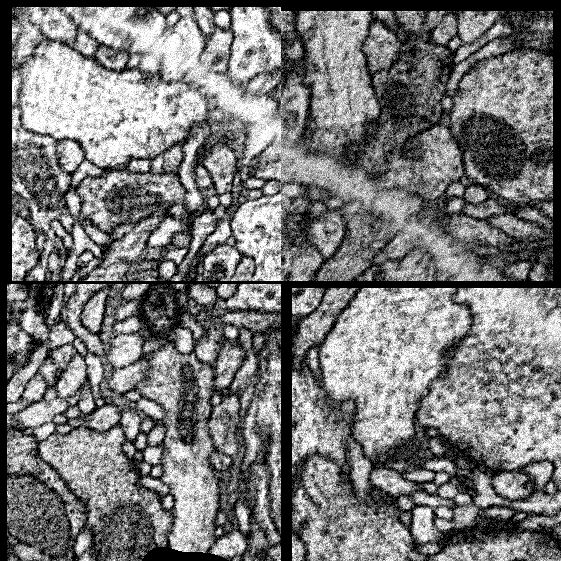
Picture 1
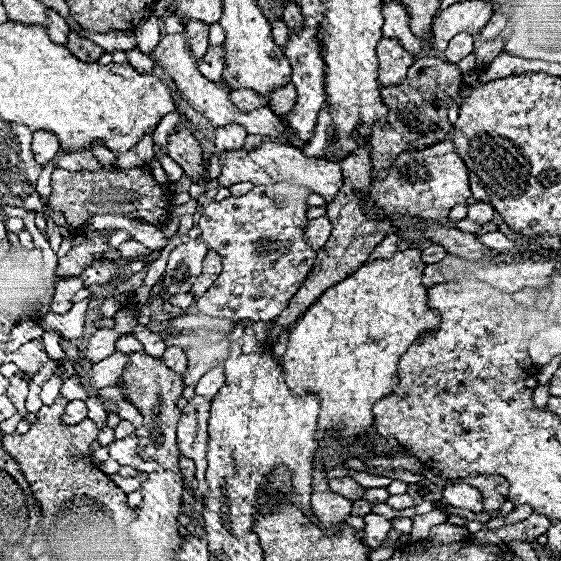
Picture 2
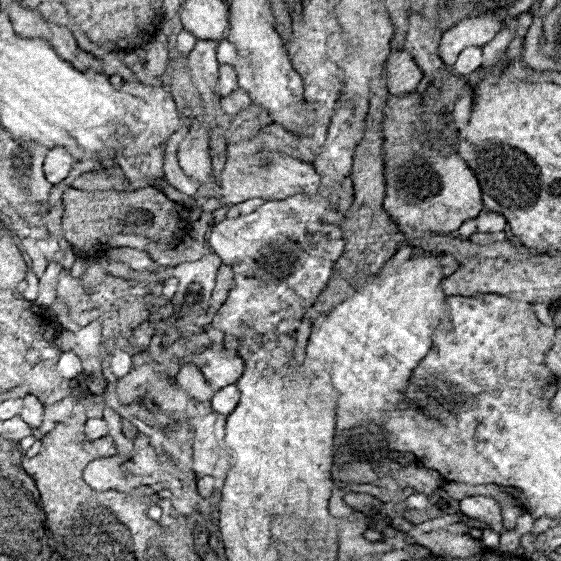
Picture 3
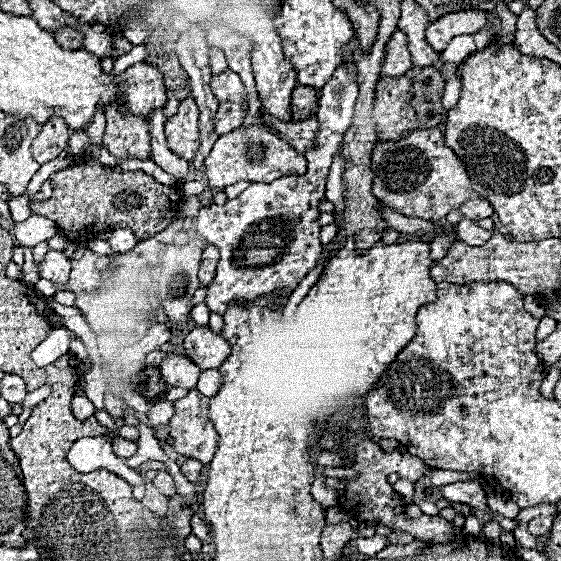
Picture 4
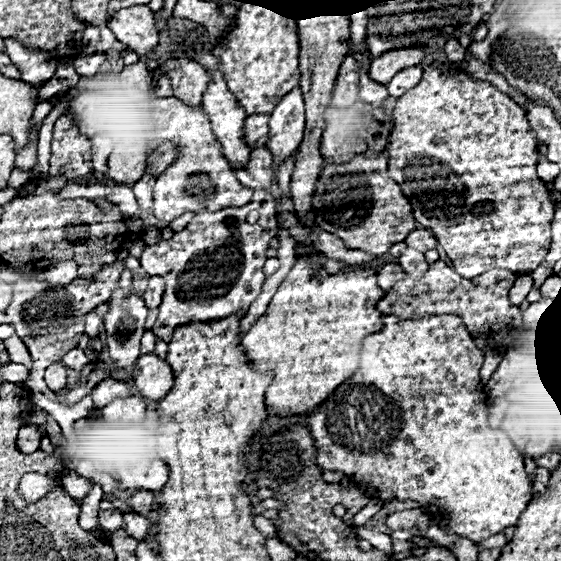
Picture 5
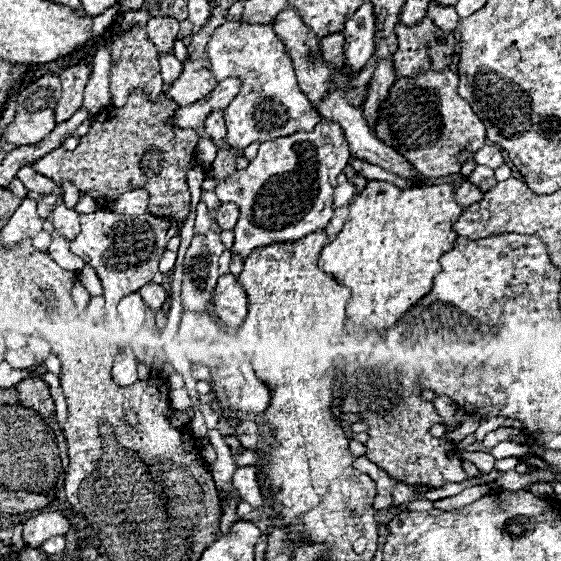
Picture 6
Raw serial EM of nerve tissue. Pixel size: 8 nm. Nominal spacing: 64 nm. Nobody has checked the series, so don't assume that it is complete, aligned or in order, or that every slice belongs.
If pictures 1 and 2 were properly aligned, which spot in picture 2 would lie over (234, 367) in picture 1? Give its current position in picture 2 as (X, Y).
(201, 370)

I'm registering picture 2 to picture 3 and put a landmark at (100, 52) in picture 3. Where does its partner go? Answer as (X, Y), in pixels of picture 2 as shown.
(90, 33)

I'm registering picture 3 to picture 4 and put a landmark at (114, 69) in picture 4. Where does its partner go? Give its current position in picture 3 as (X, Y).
(124, 88)

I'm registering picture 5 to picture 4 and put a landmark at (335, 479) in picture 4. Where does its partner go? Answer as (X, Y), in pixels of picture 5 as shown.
(280, 512)

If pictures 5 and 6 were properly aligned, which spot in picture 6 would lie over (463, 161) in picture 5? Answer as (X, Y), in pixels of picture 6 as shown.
(532, 78)

